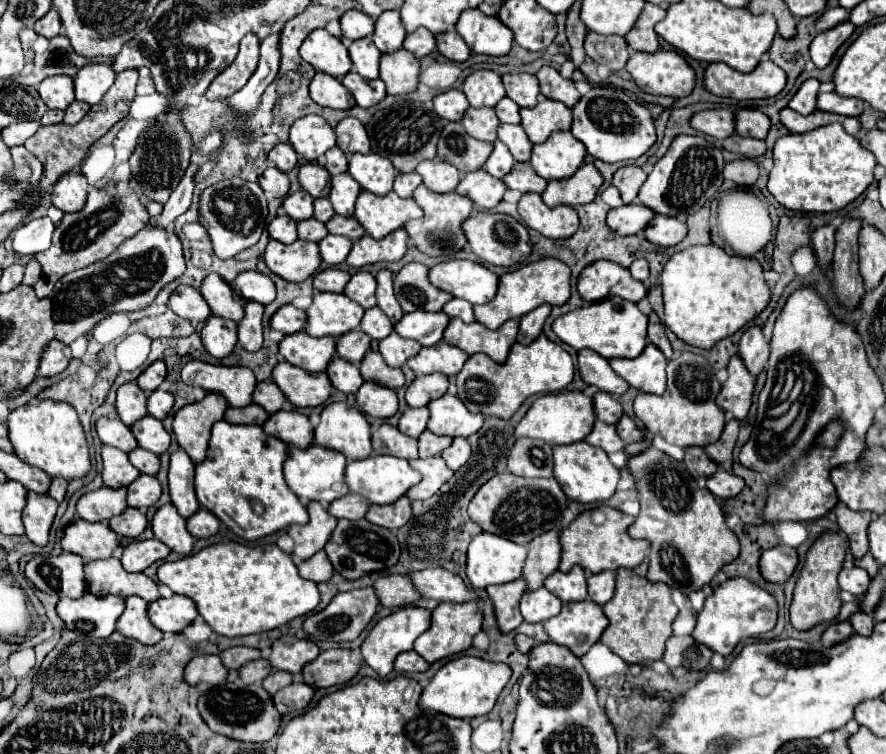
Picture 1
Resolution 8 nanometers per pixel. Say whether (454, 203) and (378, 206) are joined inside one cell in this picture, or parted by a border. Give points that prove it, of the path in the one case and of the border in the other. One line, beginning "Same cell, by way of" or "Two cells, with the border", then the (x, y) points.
Two cells, with the border (403, 228), (405, 223), (422, 219), (424, 215), (421, 207), (412, 198)

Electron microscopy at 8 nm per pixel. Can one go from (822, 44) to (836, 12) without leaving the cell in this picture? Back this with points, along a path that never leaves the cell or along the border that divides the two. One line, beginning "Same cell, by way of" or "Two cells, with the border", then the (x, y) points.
Two cells, with the border (818, 33), (833, 30), (837, 25), (840, 25), (841, 23), (850, 20)

